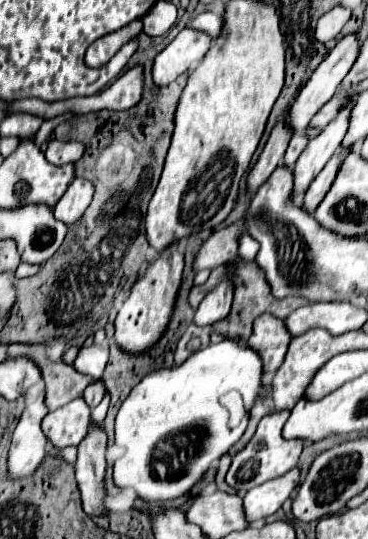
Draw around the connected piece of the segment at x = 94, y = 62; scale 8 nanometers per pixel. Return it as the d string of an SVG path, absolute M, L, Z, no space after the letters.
M133 21L129 27L123 27L121 31L115 31L113 35L105 35L93 42L87 49L84 57L85 64L89 67L101 67L107 59L111 59L127 39L141 33L141 21Z

